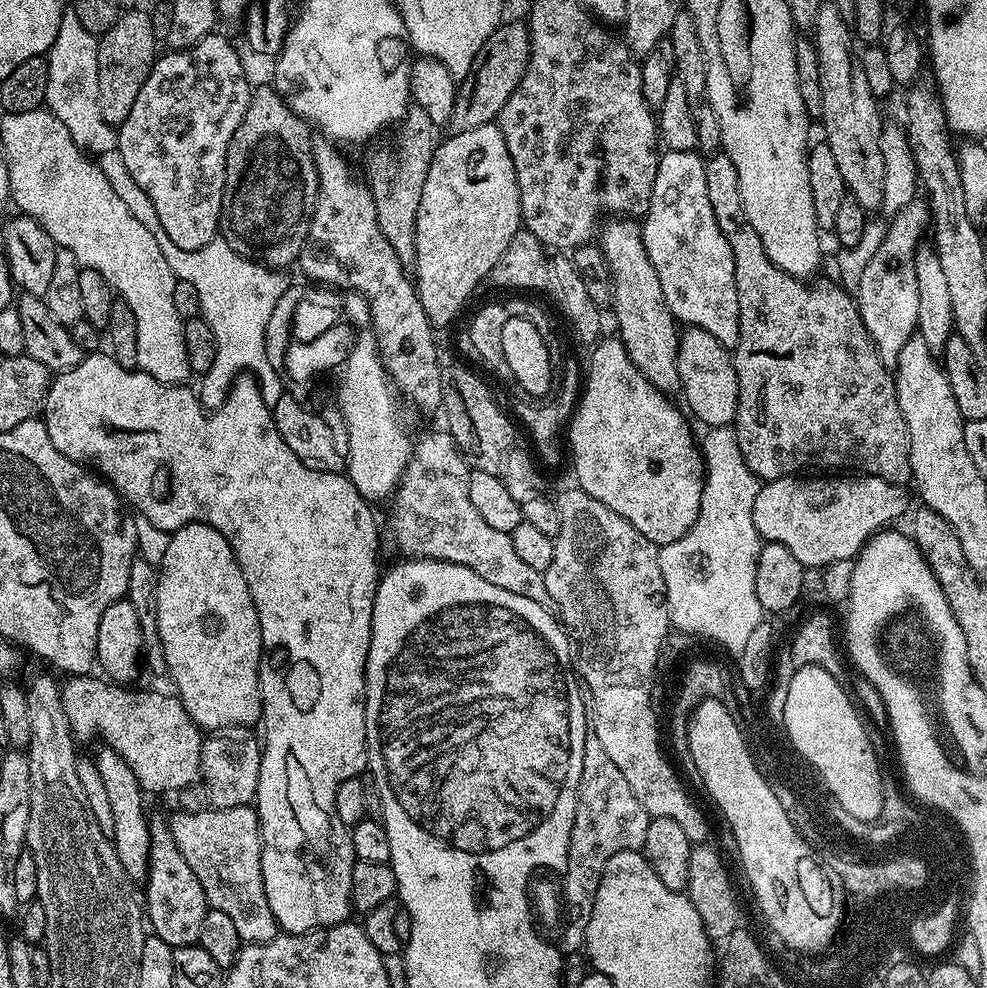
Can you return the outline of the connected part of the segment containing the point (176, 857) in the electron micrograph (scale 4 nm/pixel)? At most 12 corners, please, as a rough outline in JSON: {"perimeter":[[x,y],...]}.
{"perimeter":[[167,819],[149,823],[142,904],[171,948],[199,941],[208,899]]}

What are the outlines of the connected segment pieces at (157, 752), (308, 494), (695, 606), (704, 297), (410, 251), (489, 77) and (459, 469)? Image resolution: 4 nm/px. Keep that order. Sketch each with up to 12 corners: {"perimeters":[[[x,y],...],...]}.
{"perimeters":[[[63,681],[77,741],[100,735],[145,793],[200,780],[202,729],[179,696]],[[104,350],[42,419],[171,534],[230,542],[262,630],[262,878],[345,923],[368,767],[373,505]],[[735,427],[702,436],[694,526],[660,548],[671,627],[740,652],[762,482]],[[665,151],[642,217],[674,319],[732,350],[734,254],[699,151]],[[412,106],[373,150],[366,183],[401,264],[416,263],[418,206],[437,125]],[[503,23],[459,83],[451,133],[493,123],[528,67],[529,32]],[[448,432],[415,441],[391,497],[401,557],[551,609],[543,572],[470,502]]]}

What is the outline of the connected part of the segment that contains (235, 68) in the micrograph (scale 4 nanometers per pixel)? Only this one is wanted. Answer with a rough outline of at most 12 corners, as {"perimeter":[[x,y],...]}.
{"perimeter":[[224,36],[168,50],[119,147],[182,250],[217,239],[254,88]]}

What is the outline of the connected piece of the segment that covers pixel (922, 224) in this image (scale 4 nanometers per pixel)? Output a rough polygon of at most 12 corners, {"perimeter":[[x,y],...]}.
{"perimeter":[[930,209],[891,217],[854,293],[878,358],[917,331],[914,258]]}

